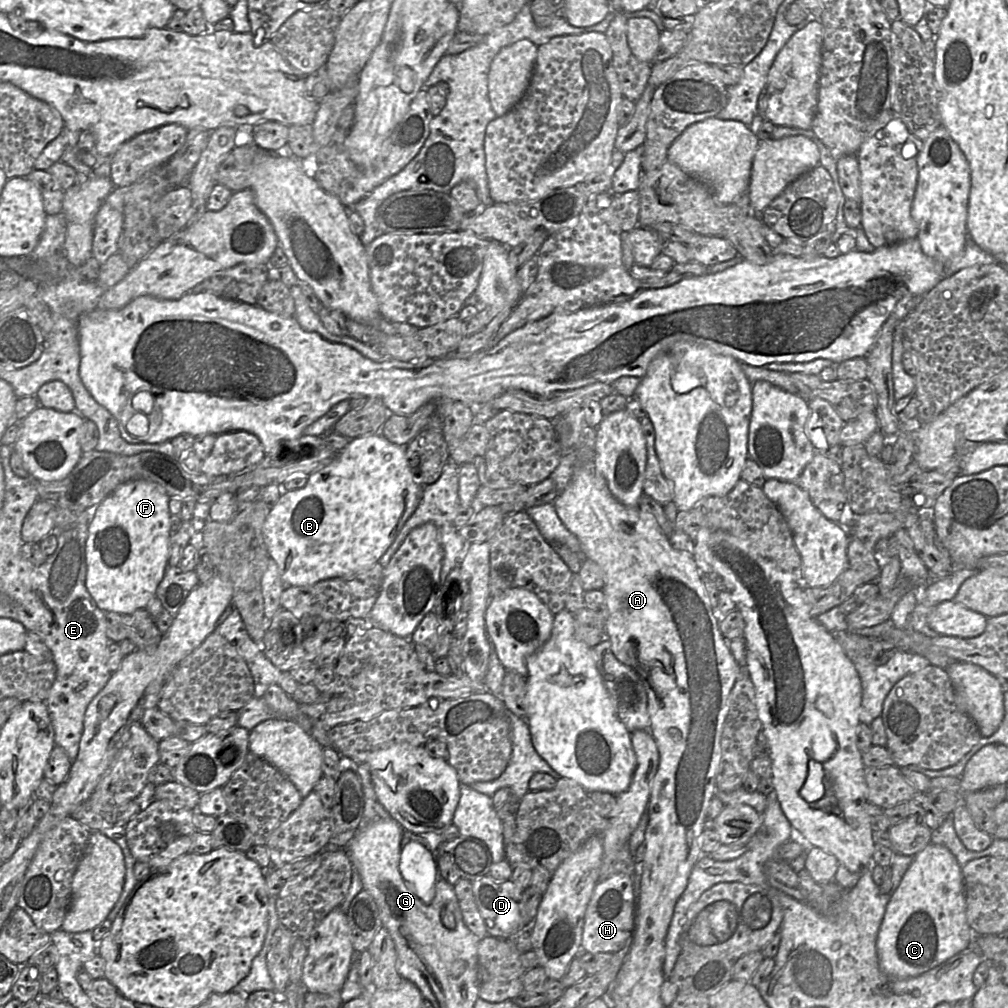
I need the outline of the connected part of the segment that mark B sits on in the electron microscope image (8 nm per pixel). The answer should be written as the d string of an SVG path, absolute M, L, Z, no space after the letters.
M380 433L350 440L335 458L309 475L303 488L287 491L281 496L265 520L264 541L286 586L307 586L369 570L394 542L421 500L424 486L413 480L405 446L391 443Z

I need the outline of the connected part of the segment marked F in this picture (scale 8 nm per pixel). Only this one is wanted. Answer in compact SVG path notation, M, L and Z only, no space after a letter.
M148 480L118 486L91 514L85 548L86 588L104 612L131 614L145 609L168 567L170 556L170 497Z

